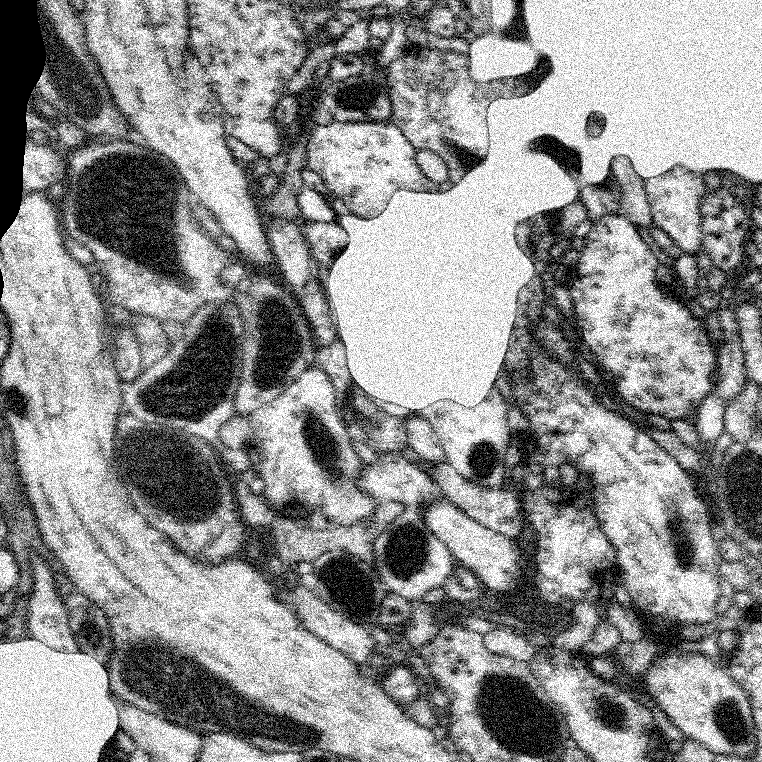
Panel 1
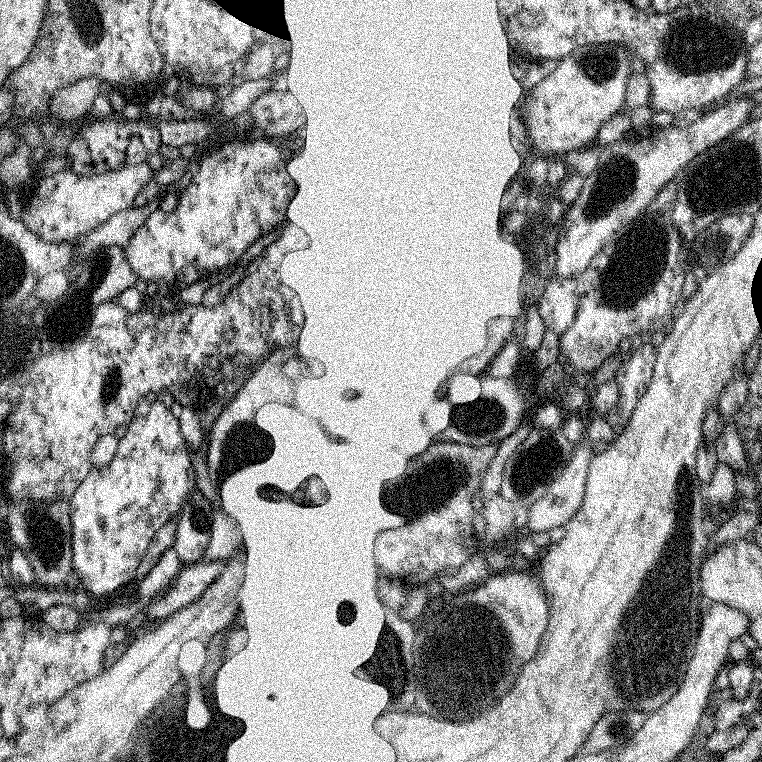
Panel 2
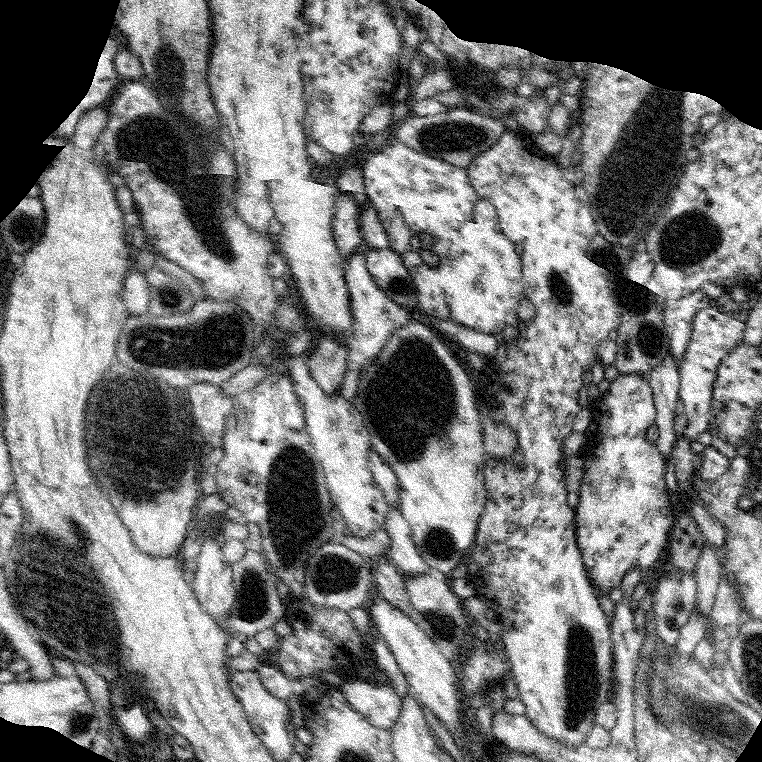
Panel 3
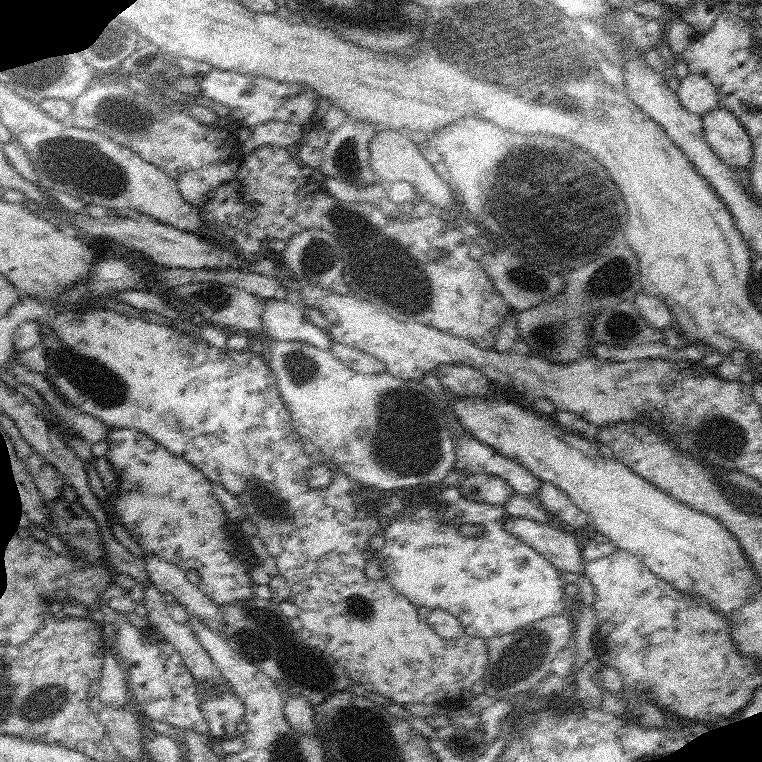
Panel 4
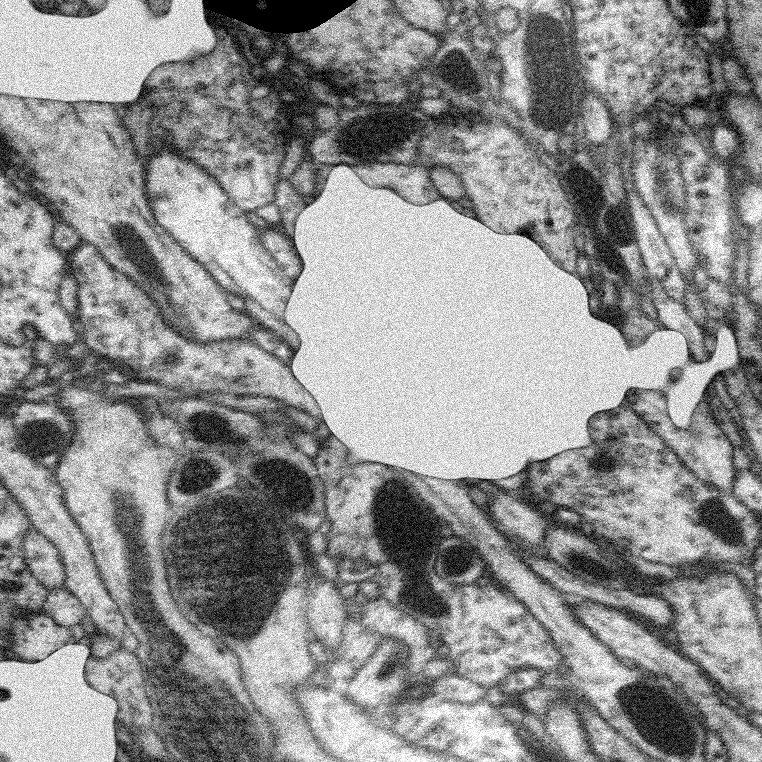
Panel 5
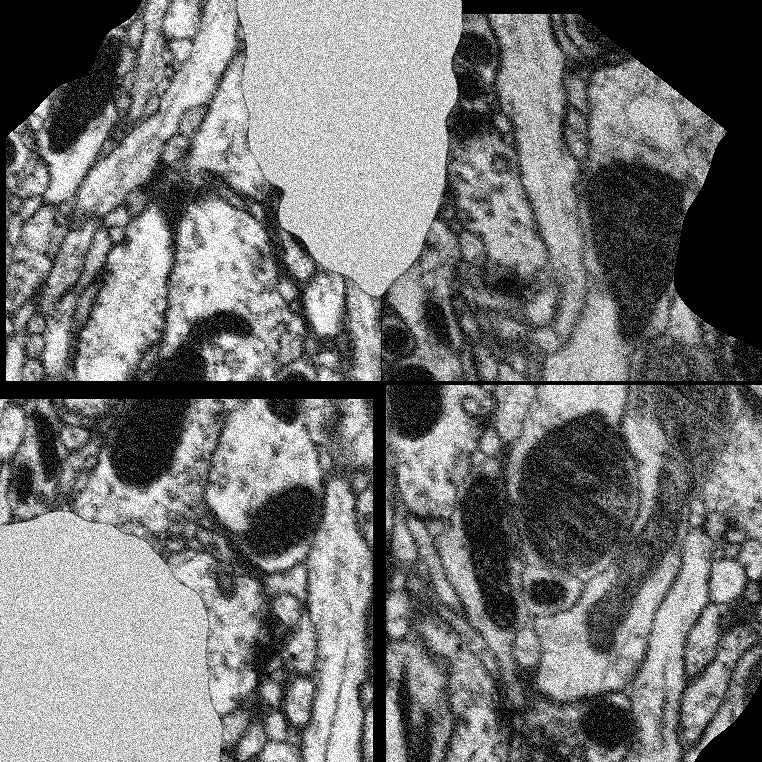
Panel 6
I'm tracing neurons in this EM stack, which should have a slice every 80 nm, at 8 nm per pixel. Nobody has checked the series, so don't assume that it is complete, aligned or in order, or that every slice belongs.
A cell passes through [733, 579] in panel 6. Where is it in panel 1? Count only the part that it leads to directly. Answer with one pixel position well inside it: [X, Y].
[0, 570]

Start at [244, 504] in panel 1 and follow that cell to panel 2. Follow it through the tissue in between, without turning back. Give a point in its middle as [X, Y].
[476, 568]

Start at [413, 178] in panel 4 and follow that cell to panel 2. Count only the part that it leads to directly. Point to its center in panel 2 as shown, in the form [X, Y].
[565, 495]

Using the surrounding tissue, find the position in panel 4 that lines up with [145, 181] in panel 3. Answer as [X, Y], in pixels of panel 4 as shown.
[724, 399]

